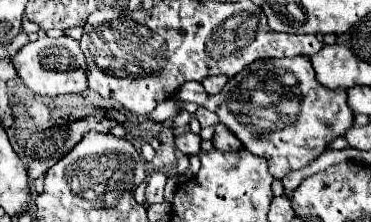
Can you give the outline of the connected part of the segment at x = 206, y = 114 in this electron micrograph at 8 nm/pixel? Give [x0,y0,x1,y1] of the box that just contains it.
[195,108,219,128]

